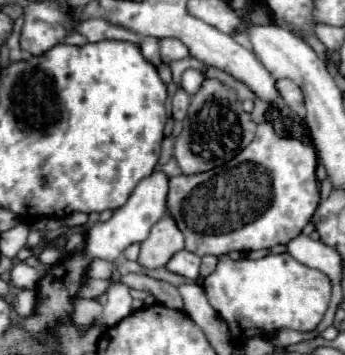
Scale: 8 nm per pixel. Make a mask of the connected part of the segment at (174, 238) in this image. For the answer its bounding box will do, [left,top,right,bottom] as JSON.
[139,212,183,268]

